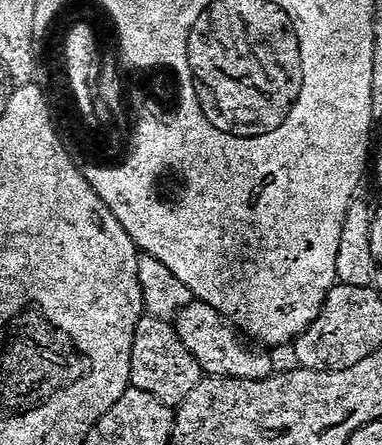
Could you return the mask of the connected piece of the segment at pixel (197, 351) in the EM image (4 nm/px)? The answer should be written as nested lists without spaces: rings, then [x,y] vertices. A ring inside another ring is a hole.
[[[197,300],[185,302],[174,315],[172,325],[176,336],[180,336],[180,344],[184,344],[184,348],[192,352],[196,364],[200,364],[203,375],[257,380],[266,378],[275,369],[273,360],[260,351],[263,349],[249,350],[244,346],[243,339],[235,327],[231,326],[216,308],[212,308],[206,302]]]

